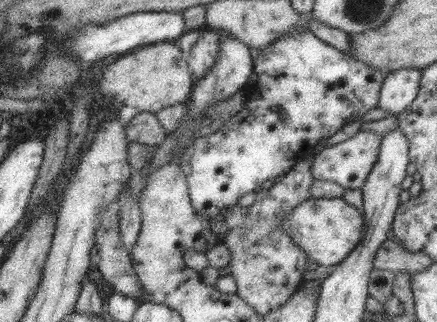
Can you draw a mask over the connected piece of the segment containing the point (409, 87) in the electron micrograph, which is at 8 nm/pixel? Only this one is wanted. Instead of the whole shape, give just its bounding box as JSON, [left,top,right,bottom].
[376,68,420,117]

